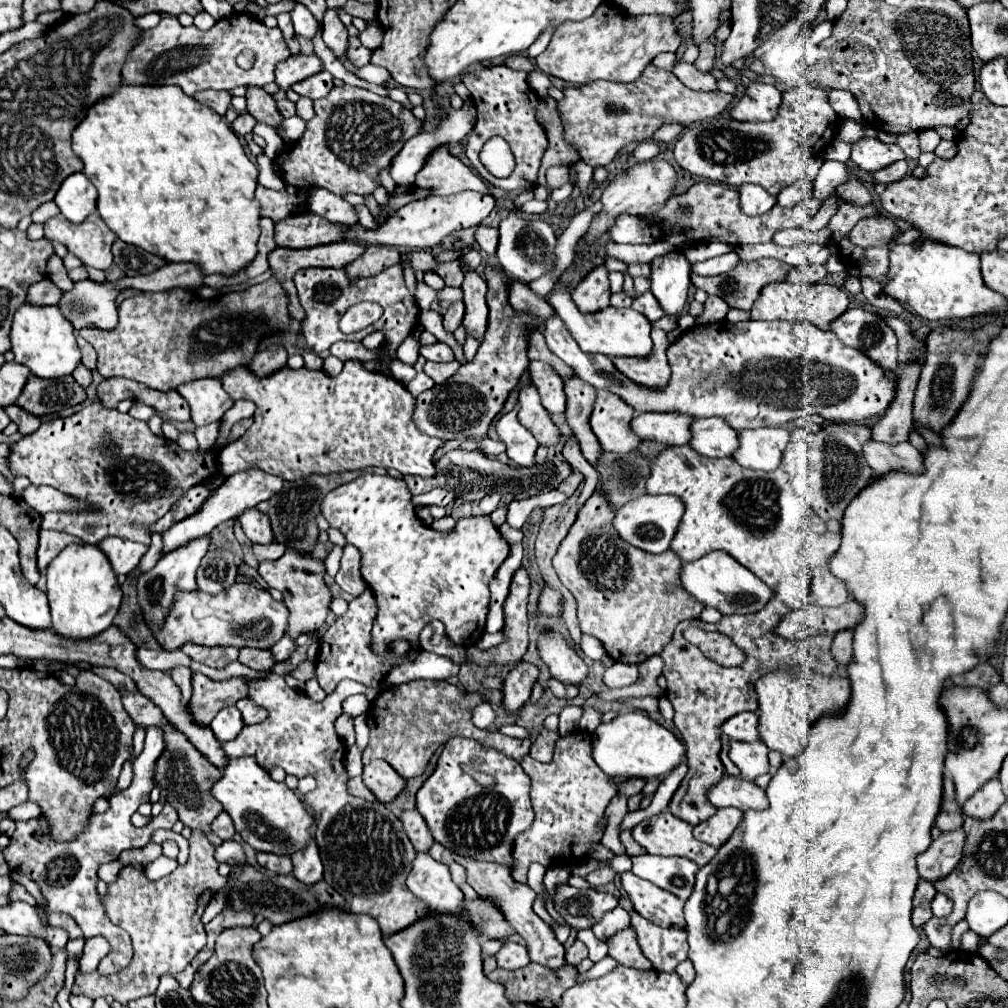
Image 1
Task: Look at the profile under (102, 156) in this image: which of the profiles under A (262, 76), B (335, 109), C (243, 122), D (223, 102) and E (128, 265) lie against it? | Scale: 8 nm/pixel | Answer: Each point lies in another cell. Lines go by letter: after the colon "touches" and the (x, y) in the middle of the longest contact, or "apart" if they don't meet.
A: touches (160, 84)
B: touches (257, 200)
C: touches (233, 131)
D: touches (207, 106)
E: touches (142, 248)

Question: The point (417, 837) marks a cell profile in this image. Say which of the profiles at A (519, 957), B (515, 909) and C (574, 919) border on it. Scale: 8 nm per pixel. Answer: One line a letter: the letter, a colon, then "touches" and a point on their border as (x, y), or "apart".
A: apart
B: apart
C: apart

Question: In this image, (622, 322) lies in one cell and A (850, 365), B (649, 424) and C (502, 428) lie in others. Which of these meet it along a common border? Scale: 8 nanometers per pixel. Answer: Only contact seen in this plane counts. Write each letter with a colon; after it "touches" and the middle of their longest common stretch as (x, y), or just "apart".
A: touches (575, 339)
B: apart
C: apart

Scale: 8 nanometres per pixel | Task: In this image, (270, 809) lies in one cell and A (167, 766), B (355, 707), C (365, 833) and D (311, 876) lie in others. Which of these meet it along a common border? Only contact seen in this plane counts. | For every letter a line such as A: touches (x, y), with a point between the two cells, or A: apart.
A: touches (211, 789)
B: apart
C: touches (251, 756)
D: touches (301, 848)

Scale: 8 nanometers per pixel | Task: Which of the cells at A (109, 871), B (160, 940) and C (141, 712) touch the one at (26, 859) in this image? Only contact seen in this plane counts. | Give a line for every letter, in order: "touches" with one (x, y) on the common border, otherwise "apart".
A: touches (102, 864)
B: touches (124, 931)
C: touches (154, 724)

